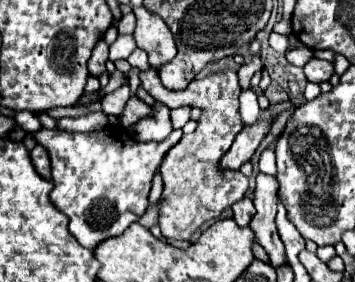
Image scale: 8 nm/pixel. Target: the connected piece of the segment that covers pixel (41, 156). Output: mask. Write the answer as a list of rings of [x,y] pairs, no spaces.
[[[36,144],[36,148],[30,152],[30,158],[32,158],[32,164],[34,164],[36,172],[42,178],[50,180],[50,160],[48,160],[48,152],[40,144]]]

